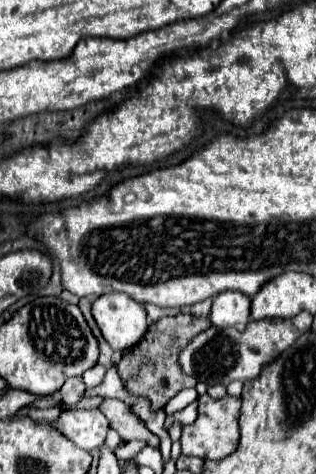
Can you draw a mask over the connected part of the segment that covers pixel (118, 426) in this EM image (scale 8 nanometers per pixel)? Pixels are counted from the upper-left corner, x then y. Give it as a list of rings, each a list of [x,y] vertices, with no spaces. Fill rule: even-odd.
[[[106,399],[100,405],[100,411],[108,417],[108,421],[112,423],[114,431],[118,431],[118,435],[124,441],[132,441],[132,439],[142,439],[152,447],[160,446],[160,439],[154,433],[150,433],[144,423],[118,399]]]

